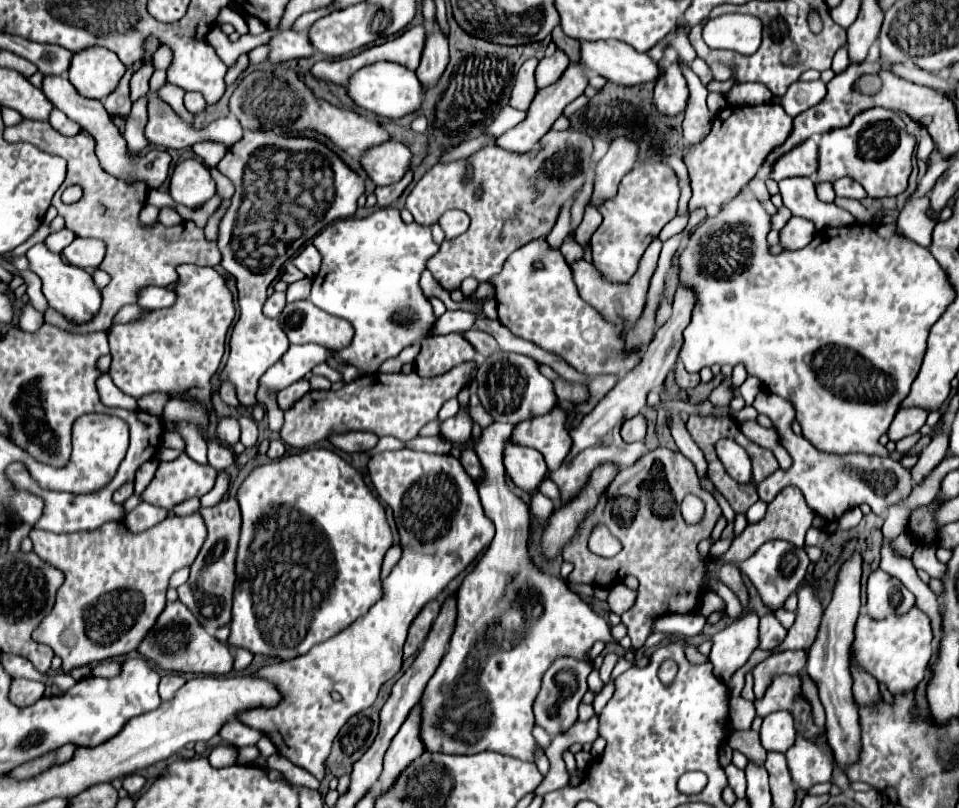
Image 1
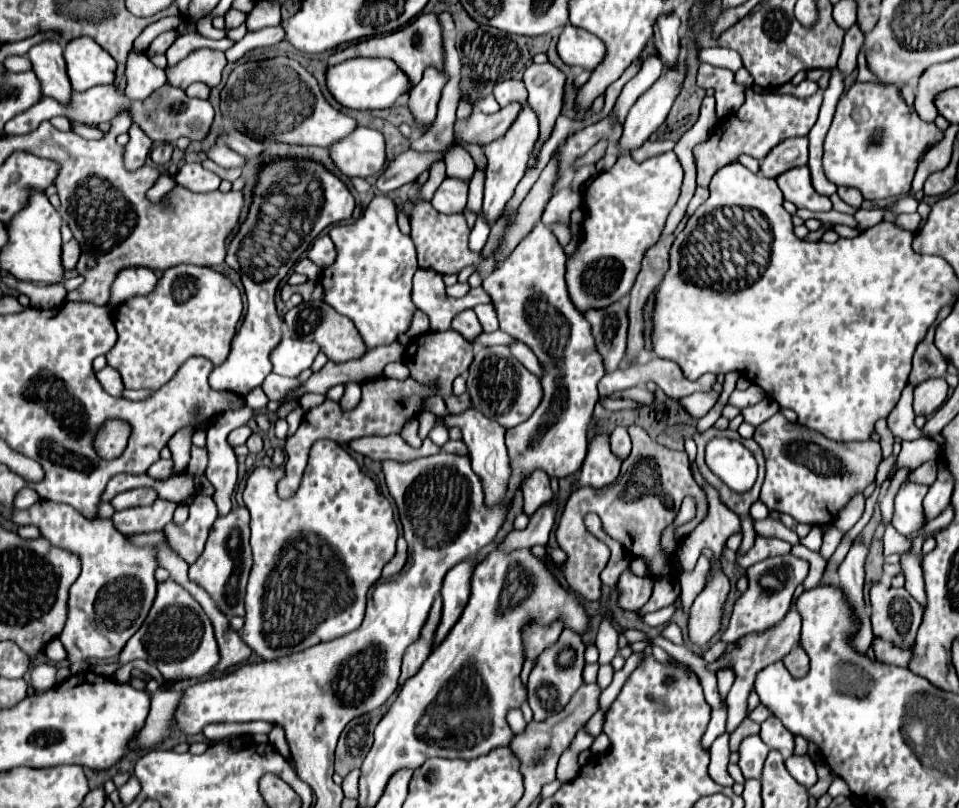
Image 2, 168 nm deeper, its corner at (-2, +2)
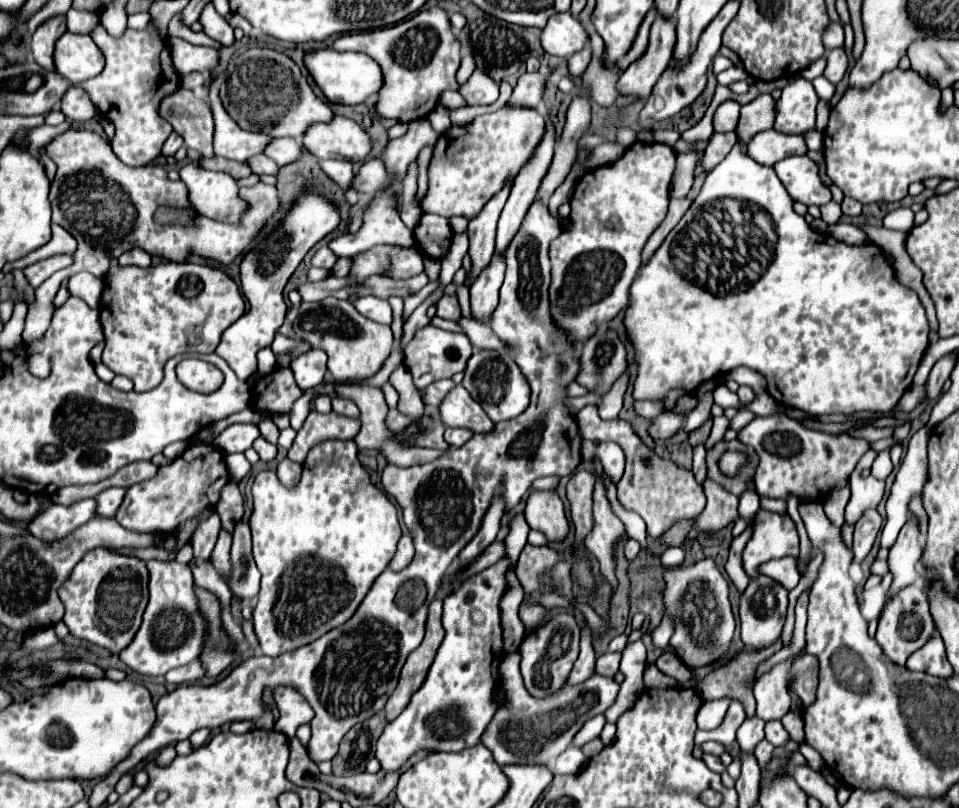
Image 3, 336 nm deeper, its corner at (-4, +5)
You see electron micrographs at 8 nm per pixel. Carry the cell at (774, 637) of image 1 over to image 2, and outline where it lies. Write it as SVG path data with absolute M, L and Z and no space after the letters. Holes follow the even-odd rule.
M791 610L773 628L769 628L765 632L747 634L739 642L731 644L725 650L725 654L715 664L709 664L711 672L717 672L717 670L721 670L725 666L731 666L731 670L735 672L735 682L733 682L731 692L727 696L727 734L731 734L743 722L743 718L747 716L747 698L749 698L749 694L753 690L753 682L757 678L757 670L763 670L765 666L769 666L769 664L781 660L785 654L789 654L789 650L799 644L799 636L801 636L801 616L797 614L797 610Z

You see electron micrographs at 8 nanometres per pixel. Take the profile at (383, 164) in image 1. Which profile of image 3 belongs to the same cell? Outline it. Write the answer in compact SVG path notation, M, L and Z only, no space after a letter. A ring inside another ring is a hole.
M335 117L331 123L317 123L303 139L305 147L319 159L337 159L365 163L371 153L367 131L347 117Z

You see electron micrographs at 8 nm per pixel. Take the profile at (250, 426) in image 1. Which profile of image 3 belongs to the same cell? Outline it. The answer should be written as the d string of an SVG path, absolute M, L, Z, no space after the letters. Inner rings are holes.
M263 437L255 439L253 449L259 453L259 457L261 457L263 461L271 461L271 459L275 459L275 455L277 455L277 447L275 447L275 445L271 445L269 441L265 441Z

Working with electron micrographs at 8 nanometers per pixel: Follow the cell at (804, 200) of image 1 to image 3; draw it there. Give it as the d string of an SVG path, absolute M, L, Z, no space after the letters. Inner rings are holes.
M787 157L773 165L777 177L785 185L793 201L803 205L825 205L831 201L829 189L819 179L819 169L809 157Z

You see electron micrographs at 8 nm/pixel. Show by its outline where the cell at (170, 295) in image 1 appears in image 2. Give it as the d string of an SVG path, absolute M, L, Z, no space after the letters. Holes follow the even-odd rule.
M125 268L125 274L119 272L111 286L111 306L125 302L131 296L149 294L157 284L157 276L149 268Z

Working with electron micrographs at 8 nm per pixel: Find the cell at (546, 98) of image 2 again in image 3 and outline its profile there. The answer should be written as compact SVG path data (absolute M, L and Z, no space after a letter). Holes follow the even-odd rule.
M547 115L545 135L543 135L543 139L539 141L539 145L535 147L531 159L527 159L527 163L519 169L519 173L517 173L517 177L515 177L515 185L513 185L511 195L509 195L509 199L507 199L507 205L505 205L505 209L503 209L501 217L499 217L499 225L497 225L497 243L495 243L497 249L495 249L495 251L505 251L505 249L507 249L507 245L511 243L513 235L515 235L517 229L519 229L519 223L521 223L523 217L527 215L527 209L529 209L531 203L535 201L535 195L537 195L539 183L541 183L543 175L547 173L547 169L549 169L549 165L551 165L553 147L555 147L555 129L553 129L553 125L551 125L551 121L549 121L549 115Z

